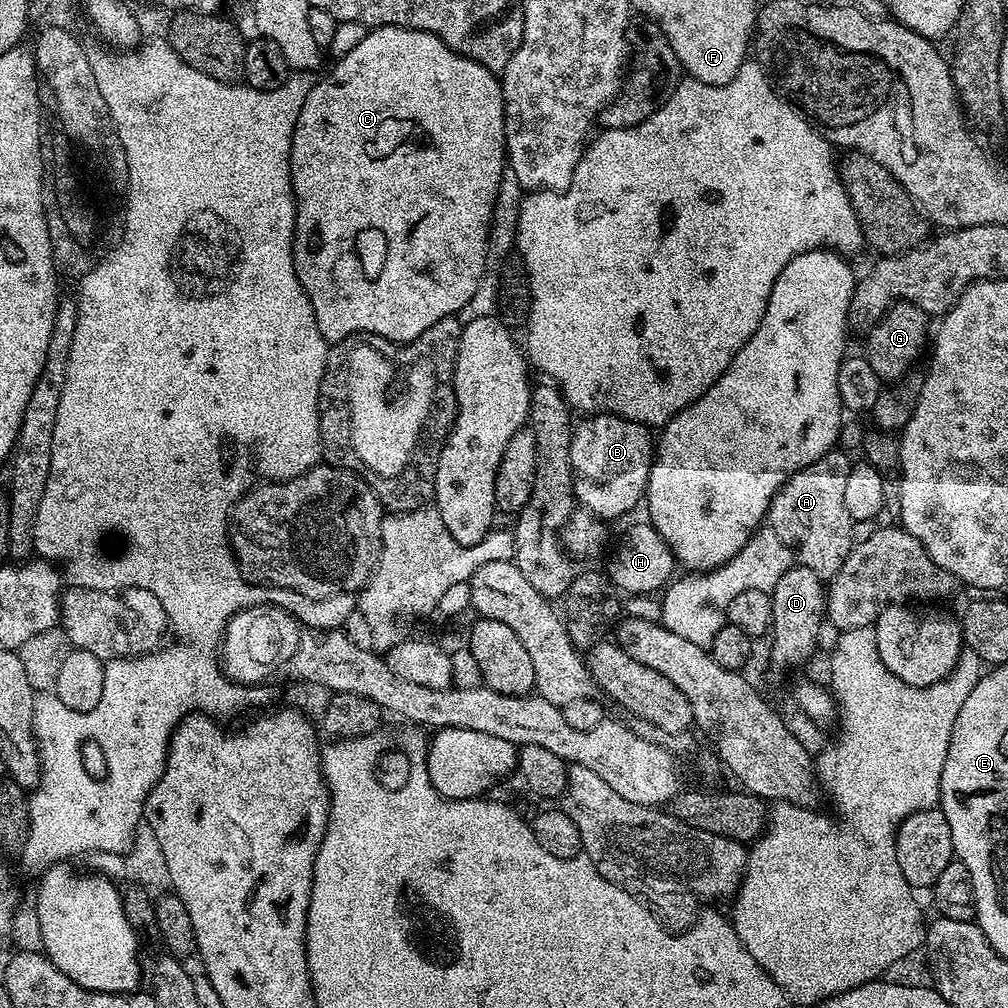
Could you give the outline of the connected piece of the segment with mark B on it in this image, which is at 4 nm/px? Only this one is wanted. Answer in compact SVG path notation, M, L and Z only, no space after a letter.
M595 413L581 420L573 427L570 442L574 500L583 511L611 522L645 499L654 459L654 436L648 433L647 425L612 413Z

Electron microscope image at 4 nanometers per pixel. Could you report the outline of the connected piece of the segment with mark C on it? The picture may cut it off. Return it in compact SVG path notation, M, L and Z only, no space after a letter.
M382 24L365 31L362 42L358 42L358 46L354 46L354 50L350 50L350 54L339 57L335 63L336 65L321 80L319 77L313 83L310 94L306 94L306 102L302 102L302 106L296 113L296 125L294 126L294 134L292 135L292 149L290 150L292 193L296 195L296 229L292 235L292 262L294 264L294 270L296 271L298 282L302 286L302 290L308 296L318 330L323 334L325 340L329 342L344 342L352 338L355 332L364 332L360 334L367 334L369 337L379 338L385 342L391 342L396 346L408 344L411 340L417 340L426 330L430 330L430 326L434 326L434 322L442 322L442 318L456 316L460 313L462 306L466 306L466 302L470 302L474 290L478 290L478 282L482 282L482 278L486 275L484 263L488 260L488 252L490 253L488 227L490 226L490 218L492 217L492 207L498 194L498 186L506 171L504 89L501 81L498 79L497 73L491 72L489 68L482 66L478 62L474 62L470 58L460 56L454 50L450 50L450 46L446 46L446 42L442 42L434 34L420 32L416 28L401 28L394 24Z

